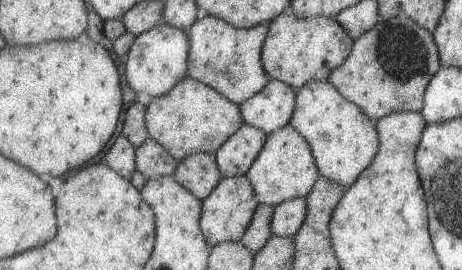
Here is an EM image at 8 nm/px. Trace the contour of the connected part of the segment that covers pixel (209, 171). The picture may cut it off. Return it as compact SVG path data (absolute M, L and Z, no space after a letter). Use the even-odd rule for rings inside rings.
M205 152L185 158L176 171L177 181L202 200L213 193L223 177L216 154Z

